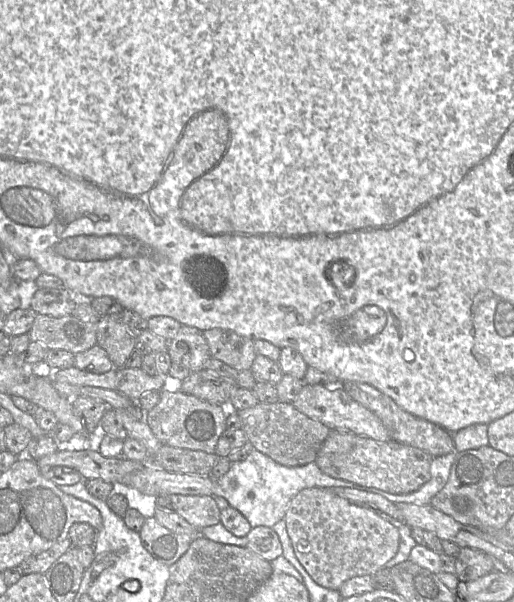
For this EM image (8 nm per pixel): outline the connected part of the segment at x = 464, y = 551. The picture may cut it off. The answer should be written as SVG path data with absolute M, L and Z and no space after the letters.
M460 548L455 556L453 577L458 583L470 583L495 569L495 559L479 549Z

